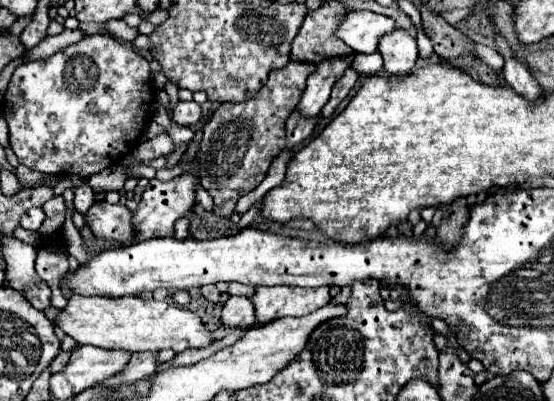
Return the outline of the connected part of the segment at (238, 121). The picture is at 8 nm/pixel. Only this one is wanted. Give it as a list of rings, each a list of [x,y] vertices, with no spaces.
[[[289,61],[285,67],[269,73],[269,81],[253,99],[245,103],[221,103],[215,109],[211,121],[203,129],[197,151],[199,183],[215,201],[215,215],[229,217],[235,211],[239,197],[253,191],[265,179],[271,161],[287,145],[285,121],[295,111],[313,69],[313,63]]]

